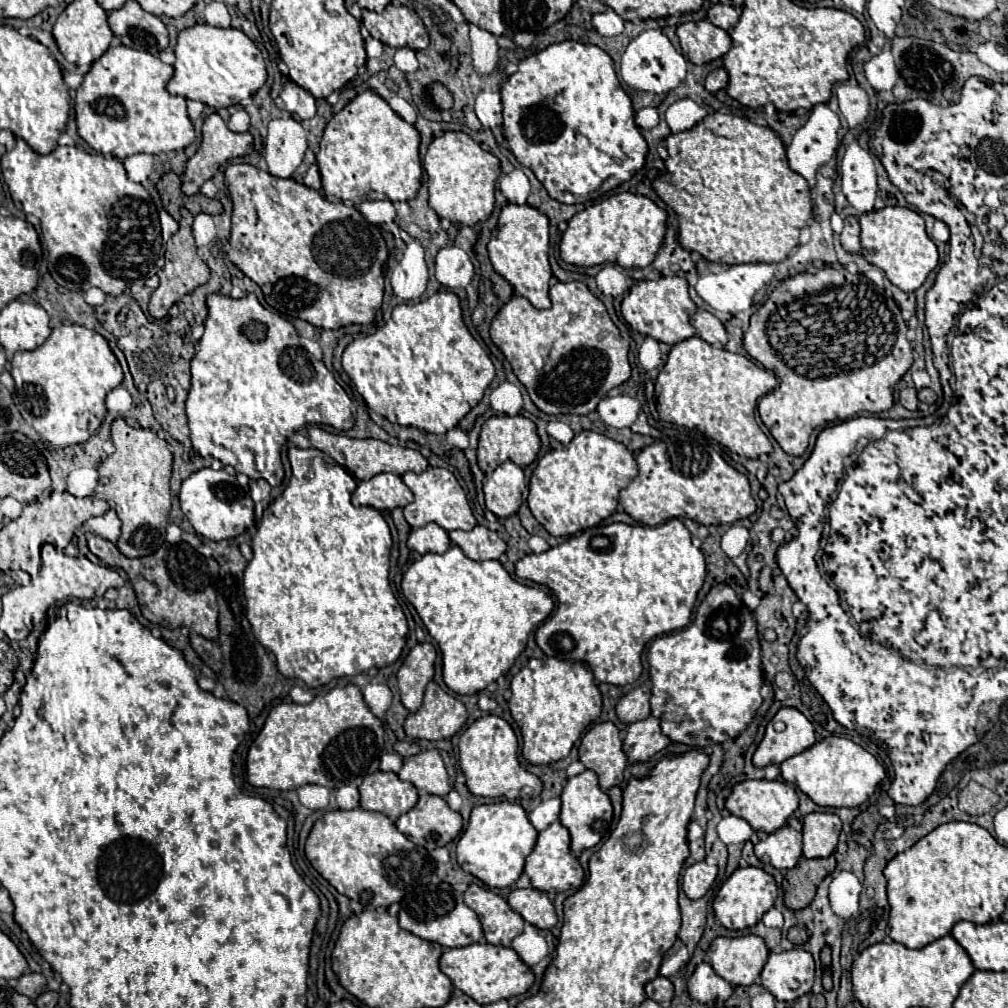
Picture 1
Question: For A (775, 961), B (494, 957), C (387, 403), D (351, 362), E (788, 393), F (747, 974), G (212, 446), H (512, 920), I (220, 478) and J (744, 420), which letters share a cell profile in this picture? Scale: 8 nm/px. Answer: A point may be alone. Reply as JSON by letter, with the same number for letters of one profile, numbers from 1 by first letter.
{"A":1,"B":2,"C":3,"D":3,"E":4,"F":5,"G":6,"H":7,"I":8,"J":9}

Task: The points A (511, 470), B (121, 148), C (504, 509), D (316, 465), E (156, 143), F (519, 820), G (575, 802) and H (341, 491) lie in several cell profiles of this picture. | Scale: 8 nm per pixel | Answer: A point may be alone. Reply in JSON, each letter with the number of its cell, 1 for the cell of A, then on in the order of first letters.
{"A":1,"B":2,"C":1,"D":3,"E":2,"F":4,"G":5,"H":3}

